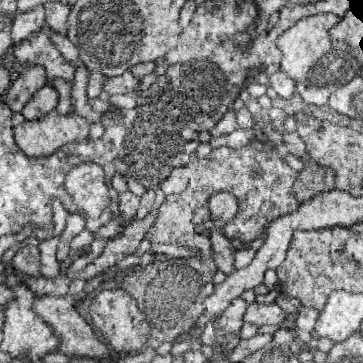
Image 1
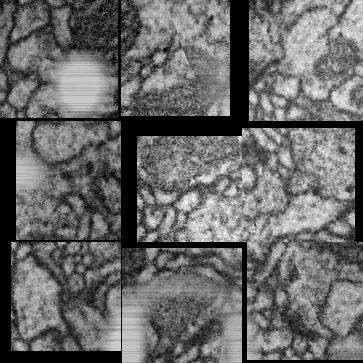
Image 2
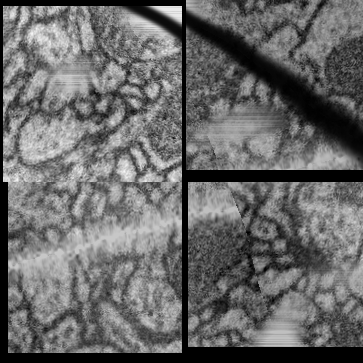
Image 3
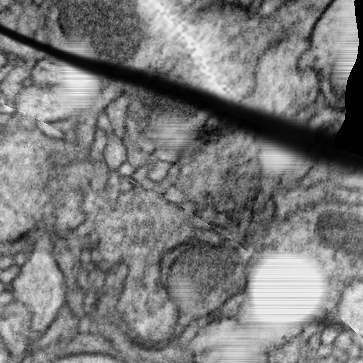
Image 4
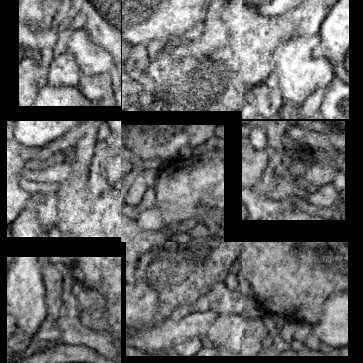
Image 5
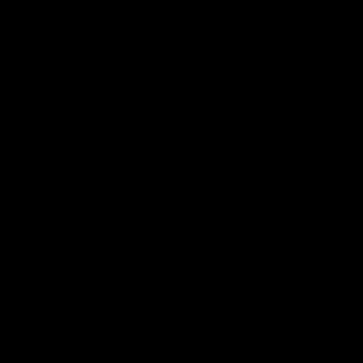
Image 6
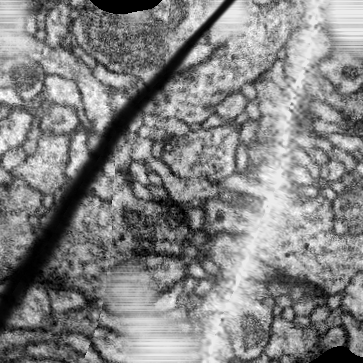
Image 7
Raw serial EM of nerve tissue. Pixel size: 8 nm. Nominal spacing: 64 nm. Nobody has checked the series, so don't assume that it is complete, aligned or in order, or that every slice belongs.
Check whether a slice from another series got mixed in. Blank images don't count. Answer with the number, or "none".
none

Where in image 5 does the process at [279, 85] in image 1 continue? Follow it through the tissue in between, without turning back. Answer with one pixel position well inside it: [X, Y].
[250, 111]

